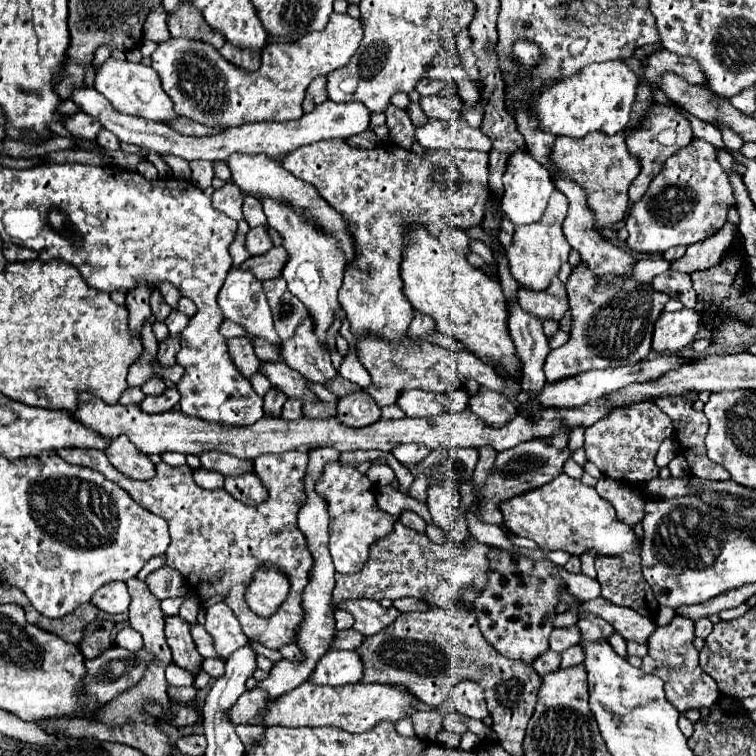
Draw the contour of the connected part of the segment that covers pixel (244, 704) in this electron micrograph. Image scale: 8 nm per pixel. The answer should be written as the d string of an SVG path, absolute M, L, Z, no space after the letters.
M304 682L292 692L286 692L278 698L268 698L262 688L246 690L232 710L228 710L228 718L234 726L238 724L264 724L264 726L334 726L346 732L366 732L382 720L398 722L404 716L412 714L414 698L390 684L346 684L346 686L318 686L312 682Z

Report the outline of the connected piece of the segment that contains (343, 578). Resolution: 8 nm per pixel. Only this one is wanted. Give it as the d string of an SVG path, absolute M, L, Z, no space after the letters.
M396 522L394 532L378 540L370 550L370 560L362 572L340 574L336 572L336 588L332 592L332 610L340 602L352 598L370 598L370 600L396 600L412 596L428 602L430 606L452 606L450 596L466 590L470 586L486 586L488 582L488 550L490 546L478 544L470 538L464 546L440 546L428 540L428 536L418 534L406 528L402 522Z

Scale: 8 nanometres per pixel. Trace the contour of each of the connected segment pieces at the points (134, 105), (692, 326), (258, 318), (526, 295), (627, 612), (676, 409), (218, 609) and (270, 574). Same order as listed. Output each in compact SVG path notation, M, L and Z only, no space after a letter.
M110 56L104 64L98 66L94 88L100 94L104 94L110 100L110 104L122 114L140 116L140 118L146 118L146 120L172 120L172 118L178 118L178 114L172 108L172 100L168 98L168 94L160 86L158 74L154 72L152 66L144 66L142 62L134 64L134 62L116 60L116 58Z
M680 310L680 312L662 312L656 330L654 330L654 340L652 340L652 350L656 352L678 352L684 346L692 344L696 332L698 332L698 322L702 314L696 310Z
M232 266L232 270L228 272L228 278L226 278L226 282L218 294L218 304L224 312L224 318L244 326L248 330L248 334L264 338L276 346L282 344L282 340L278 338L278 334L274 330L274 324L272 324L272 314L270 314L270 306L266 302L264 290L262 290L262 282L258 278L254 278L254 274L250 274L248 270Z
M554 278L554 282L550 282L550 286L538 294L534 294L534 290L530 292L530 290L520 288L518 302L524 310L538 316L540 320L552 318L558 322L568 310L568 296L566 296L566 288L560 282L560 278Z
M594 598L584 602L578 610L590 610L590 614L598 614L598 618L610 622L614 630L624 638L624 640L634 640L634 642L648 642L648 636L654 632L656 624L652 618L642 616L630 608L620 608L610 604L604 598Z
M680 396L658 398L656 404L672 418L674 422L674 438L680 444L678 452L686 458L690 466L690 474L704 480L728 480L730 474L710 458L706 458L704 436L708 432L708 422L704 412L692 408L692 400Z
M224 602L220 604L212 604L208 608L206 614L206 624L204 628L212 634L214 638L214 646L220 654L220 658L228 658L234 650L242 648L248 644L246 634L240 628L240 622L236 620L234 612L230 610L230 606L226 606Z
M262 566L258 572L254 572L244 600L254 614L270 618L278 610L278 604L286 600L289 588L288 579L276 566Z

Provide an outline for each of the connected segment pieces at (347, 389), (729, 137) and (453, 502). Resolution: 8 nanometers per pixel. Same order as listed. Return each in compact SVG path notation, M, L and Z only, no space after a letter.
M340 374L334 376L330 382L326 382L326 388L328 388L332 394L336 394L338 398L342 398L344 394L350 394L350 392L354 392L354 390L360 390L360 388L354 386L350 380L344 380Z
M720 130L722 132L722 140L730 150L740 150L742 148L742 138L738 138L738 134L734 134L734 130Z
M454 482L430 486L426 504L434 518L434 524L442 530L448 530L456 520L456 512L458 512L458 504L460 504L458 486Z

